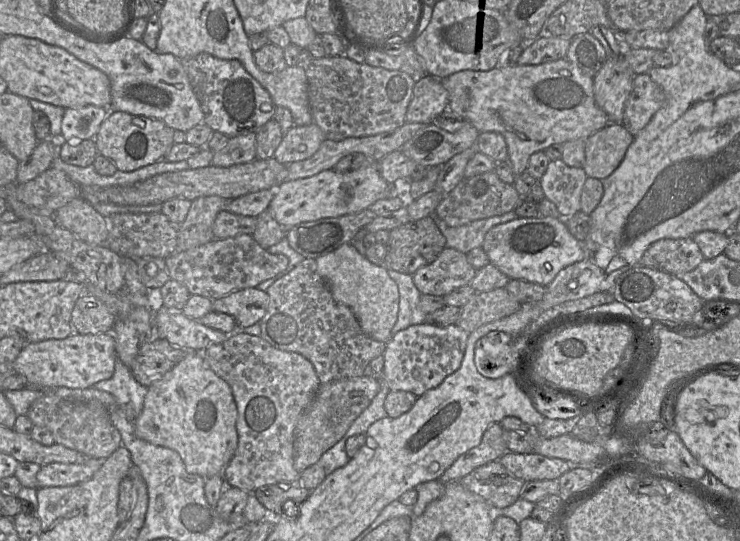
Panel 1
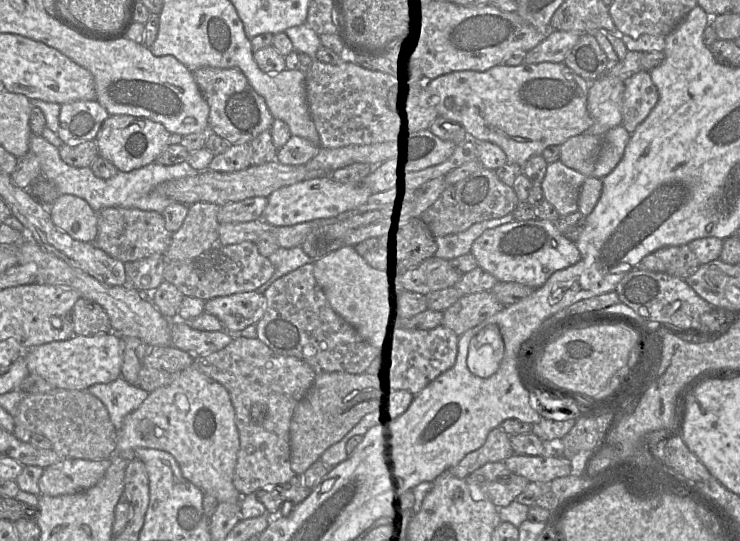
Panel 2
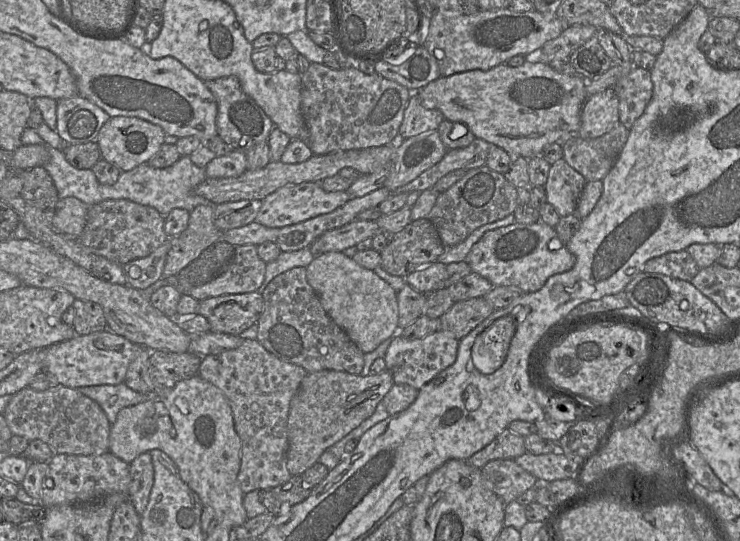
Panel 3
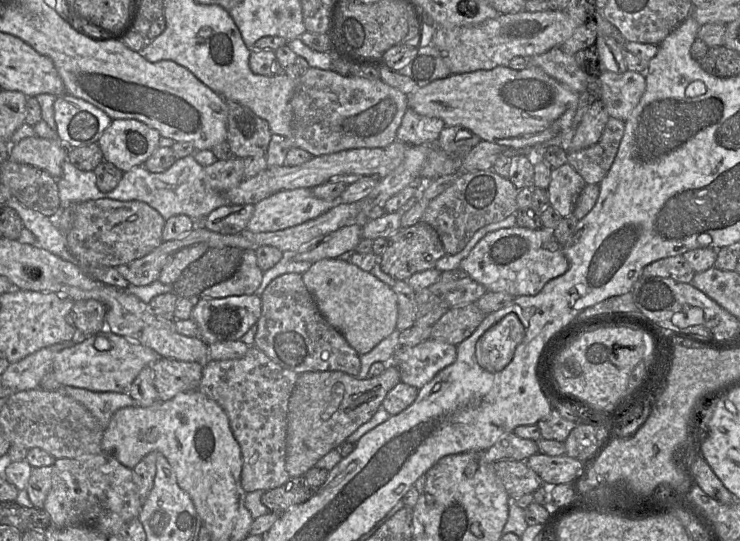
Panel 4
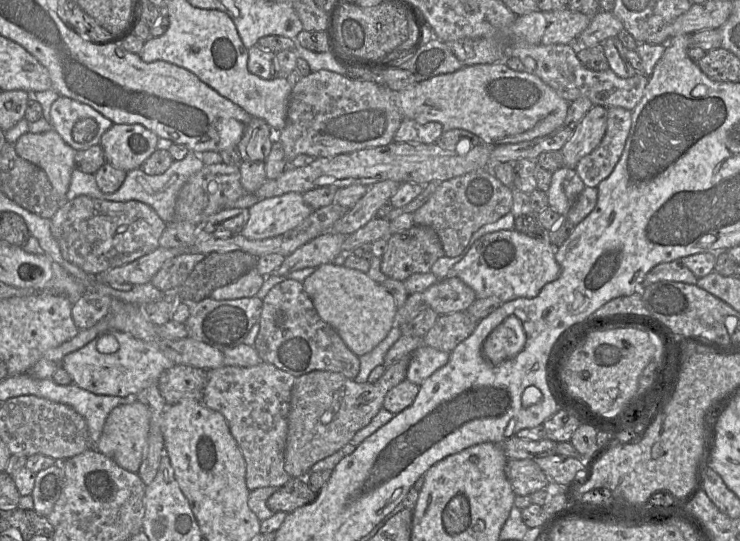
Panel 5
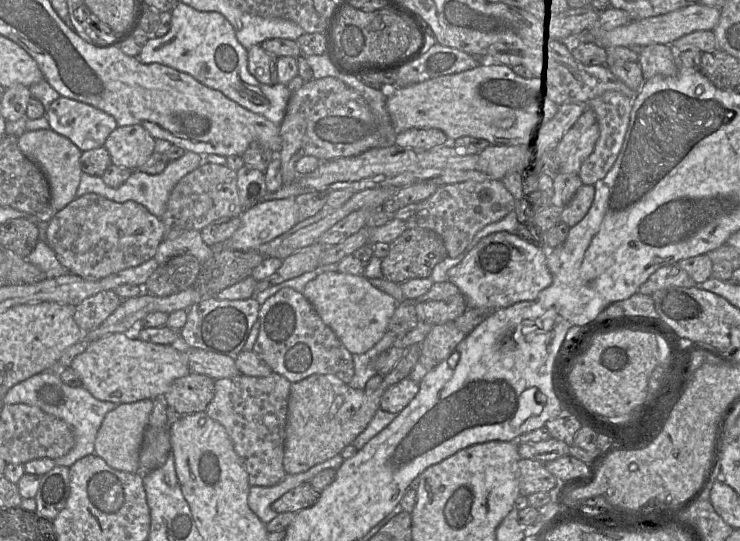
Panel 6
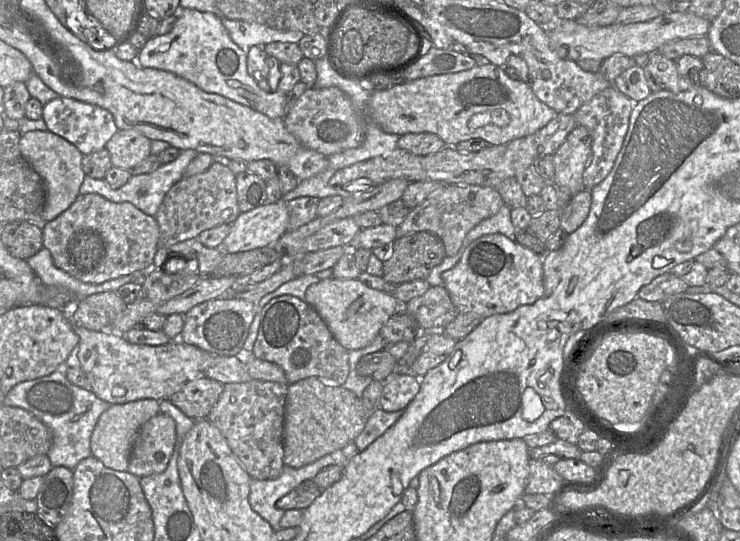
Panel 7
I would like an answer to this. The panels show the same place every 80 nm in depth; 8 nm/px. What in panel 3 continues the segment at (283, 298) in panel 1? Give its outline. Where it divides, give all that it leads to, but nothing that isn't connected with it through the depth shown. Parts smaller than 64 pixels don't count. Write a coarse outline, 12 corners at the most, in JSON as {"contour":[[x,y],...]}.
{"contour":[[295,267],[262,293],[256,340],[308,373],[364,353]]}

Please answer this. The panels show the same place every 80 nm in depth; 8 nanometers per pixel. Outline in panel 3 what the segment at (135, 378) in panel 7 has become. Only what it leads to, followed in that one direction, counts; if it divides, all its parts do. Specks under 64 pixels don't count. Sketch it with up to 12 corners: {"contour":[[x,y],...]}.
{"contour":[[110,330],[45,348],[68,388],[124,382],[138,347]]}

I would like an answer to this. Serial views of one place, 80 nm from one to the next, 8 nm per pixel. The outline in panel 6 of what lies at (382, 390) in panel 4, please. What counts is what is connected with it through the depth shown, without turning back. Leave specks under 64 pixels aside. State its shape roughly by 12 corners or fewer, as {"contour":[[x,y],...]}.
{"contour":[[405,349],[373,392],[331,375],[290,386],[283,467],[298,474],[365,430],[384,392],[409,376]]}

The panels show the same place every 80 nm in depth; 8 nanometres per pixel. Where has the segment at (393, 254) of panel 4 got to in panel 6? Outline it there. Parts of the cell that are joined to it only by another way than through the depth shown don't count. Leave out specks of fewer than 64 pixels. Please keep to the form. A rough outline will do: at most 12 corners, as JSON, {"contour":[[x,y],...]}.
{"contour":[[406,229],[381,259],[395,283],[430,278],[447,257],[429,229]]}

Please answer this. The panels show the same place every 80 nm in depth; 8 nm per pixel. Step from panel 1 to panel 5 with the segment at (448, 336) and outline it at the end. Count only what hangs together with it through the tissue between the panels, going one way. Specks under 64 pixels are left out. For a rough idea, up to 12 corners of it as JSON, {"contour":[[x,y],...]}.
{"contour":[[421,345],[410,355],[406,379],[421,385],[446,365],[448,352]]}

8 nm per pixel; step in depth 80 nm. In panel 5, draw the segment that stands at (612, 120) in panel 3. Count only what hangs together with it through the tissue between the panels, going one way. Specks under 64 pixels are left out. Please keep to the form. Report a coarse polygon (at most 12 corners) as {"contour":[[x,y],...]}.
{"contour":[[594,105],[562,147],[565,167],[596,149],[607,108]]}

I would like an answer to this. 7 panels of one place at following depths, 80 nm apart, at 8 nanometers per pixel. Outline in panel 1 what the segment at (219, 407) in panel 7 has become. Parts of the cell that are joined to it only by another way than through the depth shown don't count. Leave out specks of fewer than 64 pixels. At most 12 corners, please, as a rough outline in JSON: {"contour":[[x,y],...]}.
{"contour":[[243,331],[207,347],[231,387],[225,487],[298,480],[294,429],[312,363]]}

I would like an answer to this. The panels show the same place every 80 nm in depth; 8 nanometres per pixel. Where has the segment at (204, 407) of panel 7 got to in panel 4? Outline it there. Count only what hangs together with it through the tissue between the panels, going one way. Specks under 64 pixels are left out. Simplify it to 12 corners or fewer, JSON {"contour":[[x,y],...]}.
{"contour":[[160,357],[151,365],[159,400],[198,390],[203,366]]}

